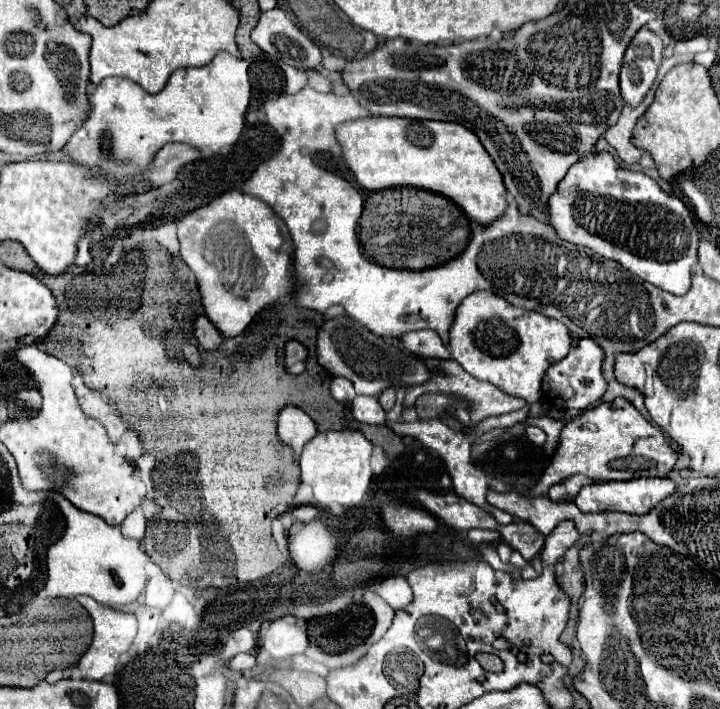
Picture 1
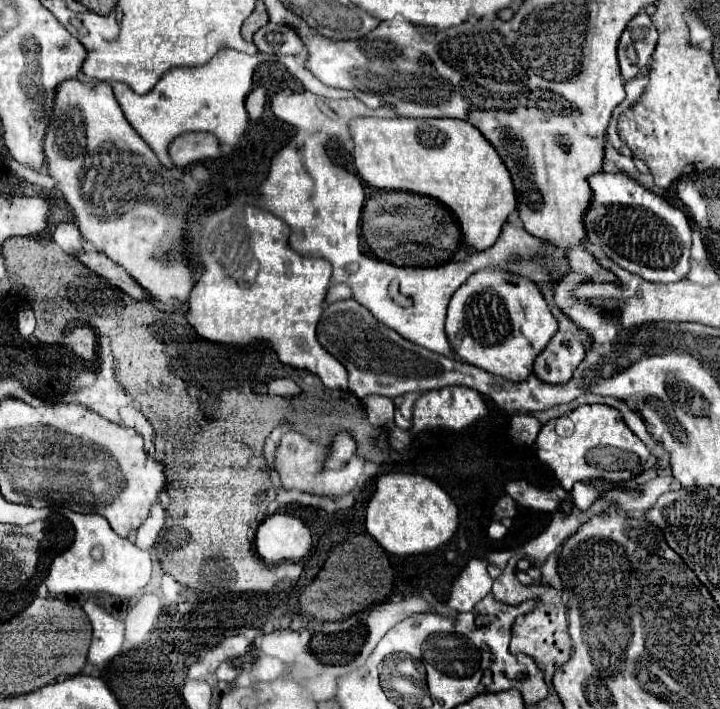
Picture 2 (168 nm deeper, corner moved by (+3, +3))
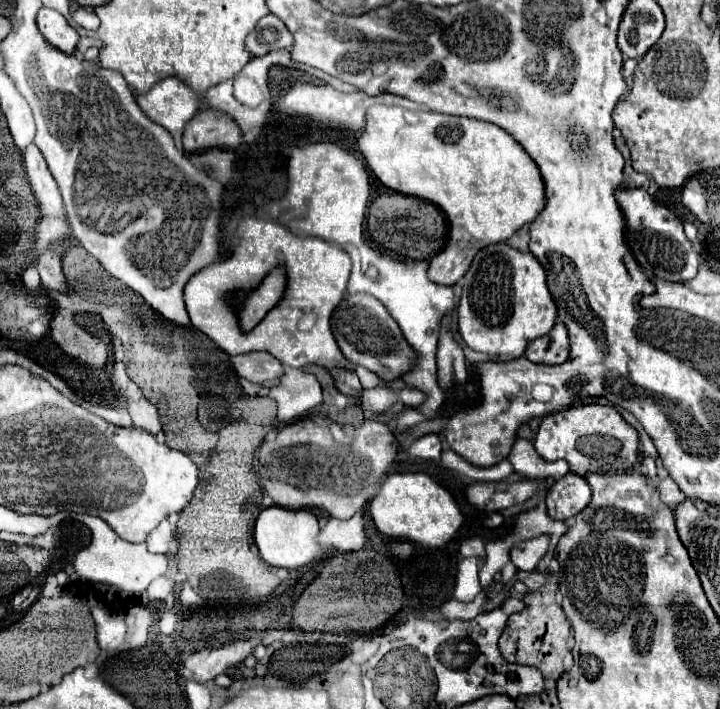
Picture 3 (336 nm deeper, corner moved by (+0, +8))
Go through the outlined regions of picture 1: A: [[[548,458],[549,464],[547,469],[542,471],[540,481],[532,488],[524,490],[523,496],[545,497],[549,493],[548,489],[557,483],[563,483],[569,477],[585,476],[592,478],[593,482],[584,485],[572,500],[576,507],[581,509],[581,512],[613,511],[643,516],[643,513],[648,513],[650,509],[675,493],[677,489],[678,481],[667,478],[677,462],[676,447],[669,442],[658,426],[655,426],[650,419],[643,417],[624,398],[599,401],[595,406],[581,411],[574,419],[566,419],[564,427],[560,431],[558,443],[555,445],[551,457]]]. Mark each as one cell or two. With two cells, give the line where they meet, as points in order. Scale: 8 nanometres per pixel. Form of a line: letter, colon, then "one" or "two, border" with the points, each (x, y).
A: two, border (666, 478), (654, 476), (624, 480), (593, 480)

